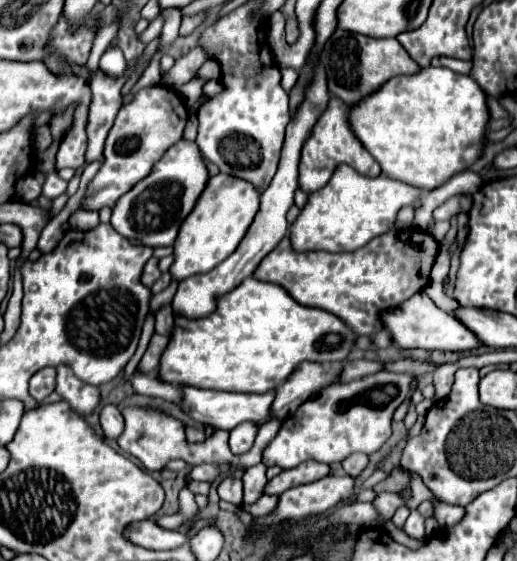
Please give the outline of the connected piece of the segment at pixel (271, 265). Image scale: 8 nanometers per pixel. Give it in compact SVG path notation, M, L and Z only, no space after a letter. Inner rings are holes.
M404 228L388 230L388 234L372 238L366 246L354 252L302 252L296 254L284 238L256 268L254 278L272 282L290 292L290 296L304 304L328 310L342 318L356 334L370 336L384 330L380 312L400 306L416 292L430 284L430 272L436 262L440 244L424 230Z

